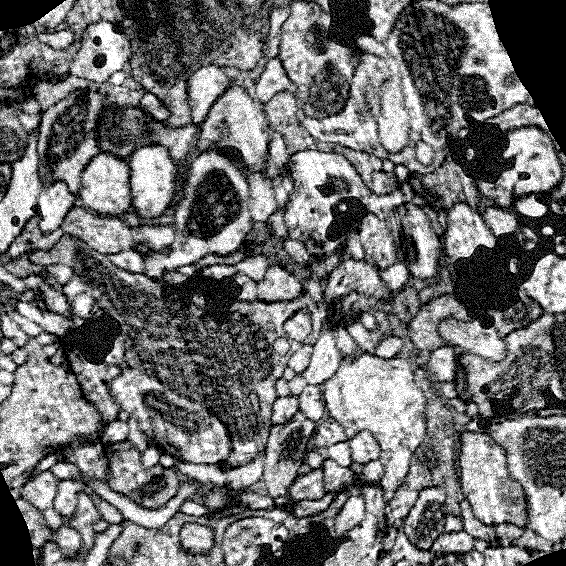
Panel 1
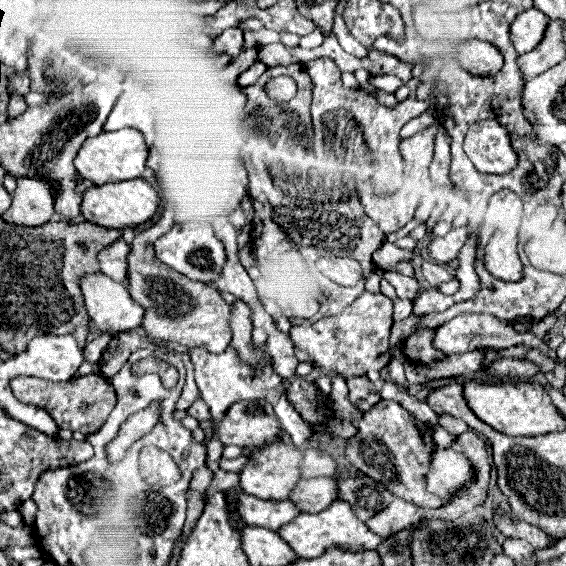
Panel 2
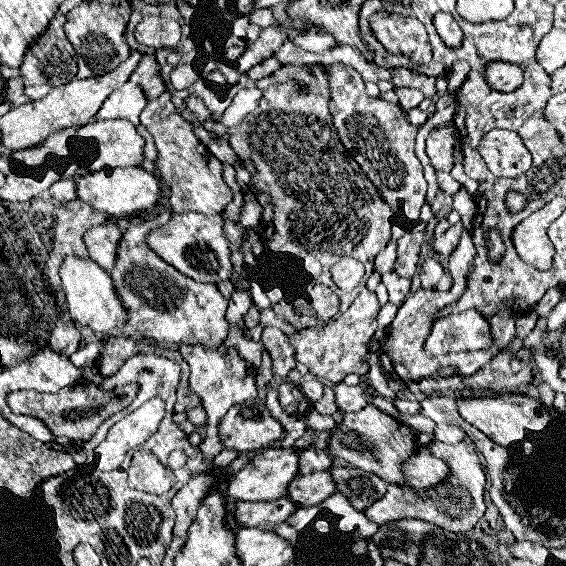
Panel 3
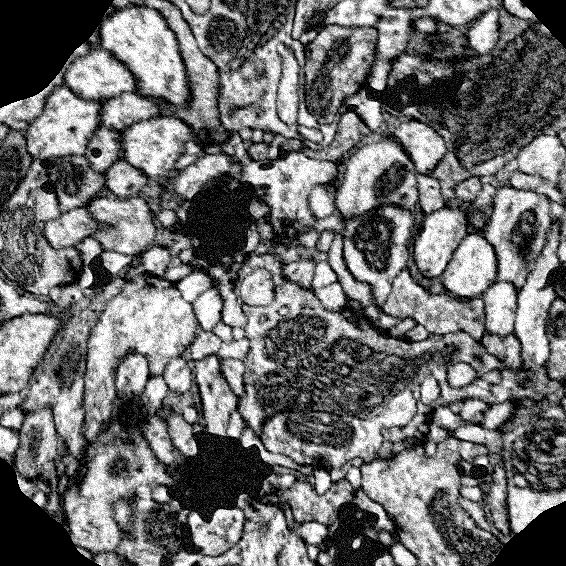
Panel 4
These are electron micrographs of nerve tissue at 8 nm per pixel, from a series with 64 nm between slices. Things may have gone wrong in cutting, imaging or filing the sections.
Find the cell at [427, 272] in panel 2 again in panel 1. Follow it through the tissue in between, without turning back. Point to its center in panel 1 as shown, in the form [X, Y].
[331, 432]

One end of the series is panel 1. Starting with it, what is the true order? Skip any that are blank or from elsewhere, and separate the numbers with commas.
1, 4, 3, 2

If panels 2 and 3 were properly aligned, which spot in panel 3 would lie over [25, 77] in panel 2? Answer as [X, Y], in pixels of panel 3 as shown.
[16, 72]

